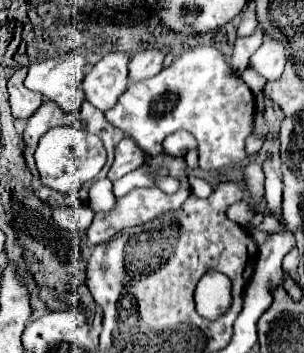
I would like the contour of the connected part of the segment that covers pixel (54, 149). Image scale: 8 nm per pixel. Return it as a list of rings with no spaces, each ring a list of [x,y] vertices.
[[[58,126],[50,128],[50,132],[46,132],[40,138],[34,159],[41,182],[44,182],[45,186],[71,194],[78,192],[86,182],[90,182],[102,170],[102,166],[106,164],[106,150],[102,146],[102,140],[98,140],[98,136],[82,132],[78,128]]]

